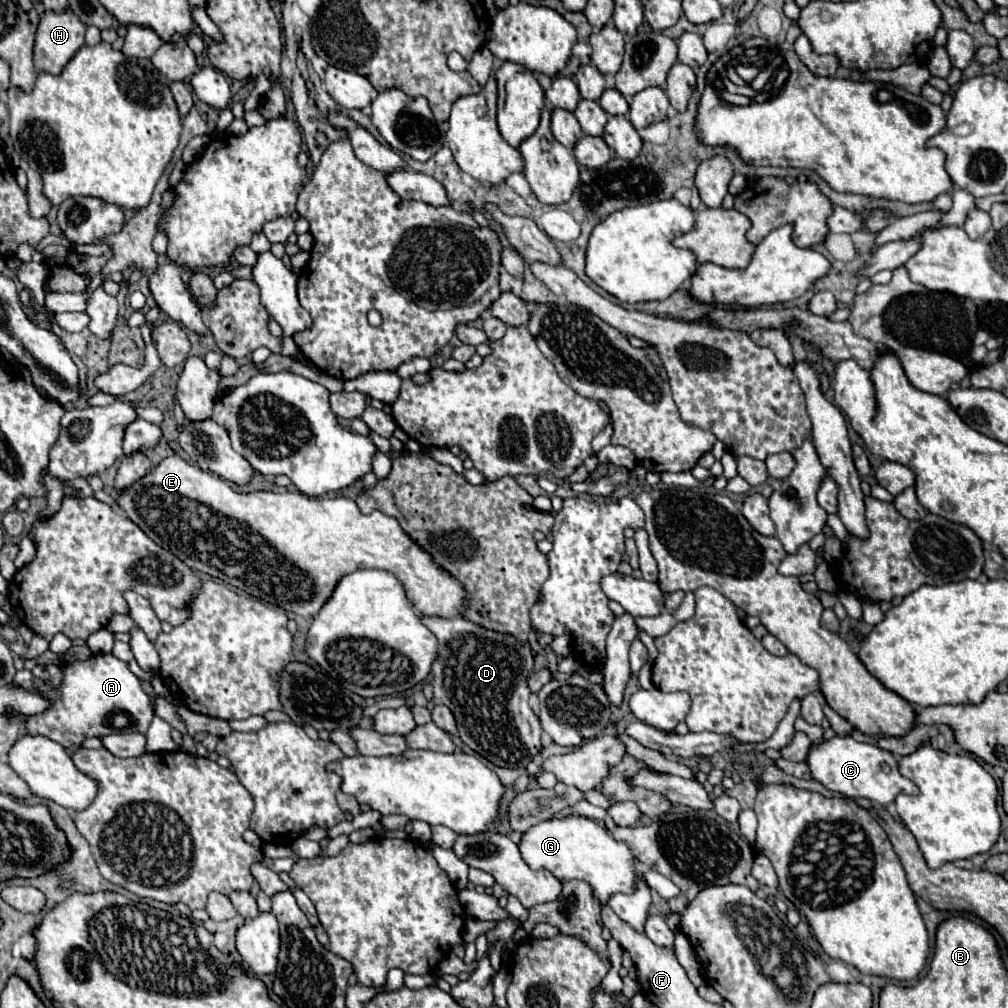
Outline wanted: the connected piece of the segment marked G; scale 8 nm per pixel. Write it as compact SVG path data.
M570 815L564 819L546 819L538 825L532 825L522 833L522 841L518 843L522 859L532 869L546 869L556 875L560 881L584 879L592 885L594 895L606 905L612 893L632 893L634 879L640 875L638 863L630 853L626 843L618 843L606 827L600 827L596 821Z

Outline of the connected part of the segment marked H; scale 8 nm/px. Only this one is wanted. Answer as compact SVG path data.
M72 9L58 11L44 11L40 15L40 25L36 31L36 45L34 45L34 67L36 71L46 73L60 73L62 67L72 59L72 55L84 45L84 33L86 25L78 19L78 15Z

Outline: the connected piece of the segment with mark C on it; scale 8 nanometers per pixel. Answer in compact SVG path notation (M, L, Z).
M832 737L820 745L812 745L808 749L806 759L812 777L820 781L826 789L838 791L852 799L870 799L880 805L890 805L898 793L918 793L918 787L900 775L898 763L890 751L878 749L870 743L858 743L852 737Z

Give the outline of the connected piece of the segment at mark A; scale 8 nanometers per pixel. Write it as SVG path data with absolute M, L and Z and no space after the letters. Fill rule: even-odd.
M96 655L88 661L66 663L64 681L58 691L38 679L34 689L52 699L52 705L48 711L26 719L28 733L50 737L66 749L78 747L86 737L104 737L116 731L146 735L154 719L154 709L150 705L150 697L142 689L142 681L128 669L128 663L116 659L114 655ZM114 715L126 715L126 725L114 729Z

